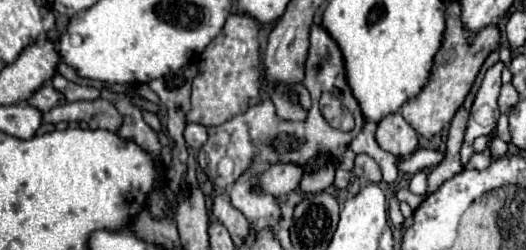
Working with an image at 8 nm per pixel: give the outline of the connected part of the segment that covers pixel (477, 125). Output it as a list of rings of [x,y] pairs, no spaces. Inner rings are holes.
[[[498,62],[496,66],[492,66],[486,76],[484,76],[484,82],[476,94],[476,100],[472,104],[472,110],[470,110],[470,118],[468,118],[468,130],[466,130],[466,136],[464,136],[464,142],[462,142],[462,150],[460,150],[460,160],[462,160],[462,166],[466,166],[474,154],[472,150],[472,142],[478,138],[478,136],[488,136],[494,132],[496,128],[496,122],[498,122],[498,116],[500,116],[500,110],[498,110],[498,94],[500,94],[500,72],[502,72],[504,64]]]

